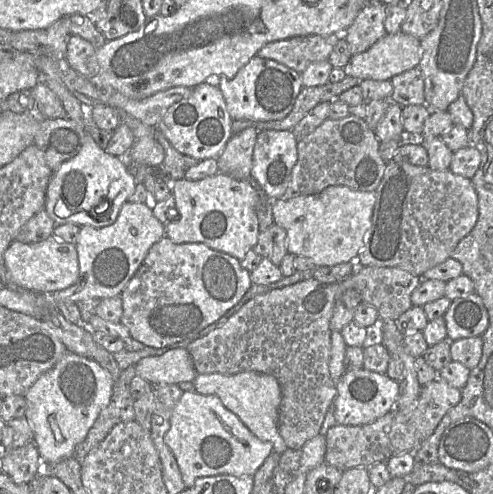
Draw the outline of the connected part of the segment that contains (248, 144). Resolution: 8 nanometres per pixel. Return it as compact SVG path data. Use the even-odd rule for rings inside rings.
M253 127L233 134L216 158L219 172L237 179L250 179L257 134Z

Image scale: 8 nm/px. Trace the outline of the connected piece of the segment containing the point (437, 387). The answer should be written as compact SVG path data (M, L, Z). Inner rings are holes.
M435 379L421 387L414 409L392 409L372 423L358 426L339 425L331 427L325 436L325 462L346 471L352 468L369 468L377 463L386 463L392 457L413 453L434 432L444 415L461 400L461 389Z

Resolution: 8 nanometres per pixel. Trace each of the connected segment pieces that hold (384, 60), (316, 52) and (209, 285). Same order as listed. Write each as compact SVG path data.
M399 31L385 34L369 49L352 55L344 66L346 76L359 80L391 80L395 75L418 66L420 40Z
M341 34L298 36L264 45L257 55L298 73L312 63L327 60Z
M164 235L150 248L139 269L120 294L123 308L120 323L128 329L130 336L133 339L141 342L146 347L163 348L189 338L200 332L208 325L217 321L228 309L233 307L242 298L251 285L250 272L243 268L240 265L240 261L235 257L224 252L211 249L203 243L174 243L166 235Z

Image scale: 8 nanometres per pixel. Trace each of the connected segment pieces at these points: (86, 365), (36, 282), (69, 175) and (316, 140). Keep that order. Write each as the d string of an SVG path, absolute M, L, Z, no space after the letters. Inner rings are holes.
M66 351L49 371L41 375L24 395L25 417L30 422L42 464L52 465L71 458L77 445L111 399L115 381L110 373L92 358Z
M50 235L37 243L14 240L3 255L11 280L29 291L53 293L72 286L79 276L79 263L75 244L58 240Z
M85 133L80 151L53 172L46 188L44 209L56 225L73 223L103 228L116 221L122 205L128 201L135 186L135 177L122 160L107 153L90 134ZM103 200L108 201L108 206L102 209L108 208L108 214L111 212L111 215L100 218L95 212Z
M348 115L342 119L326 119L310 134L298 138L298 158L290 182L280 199L318 194L329 186L345 186L357 191L375 191L386 162L379 153L380 141L364 119Z

